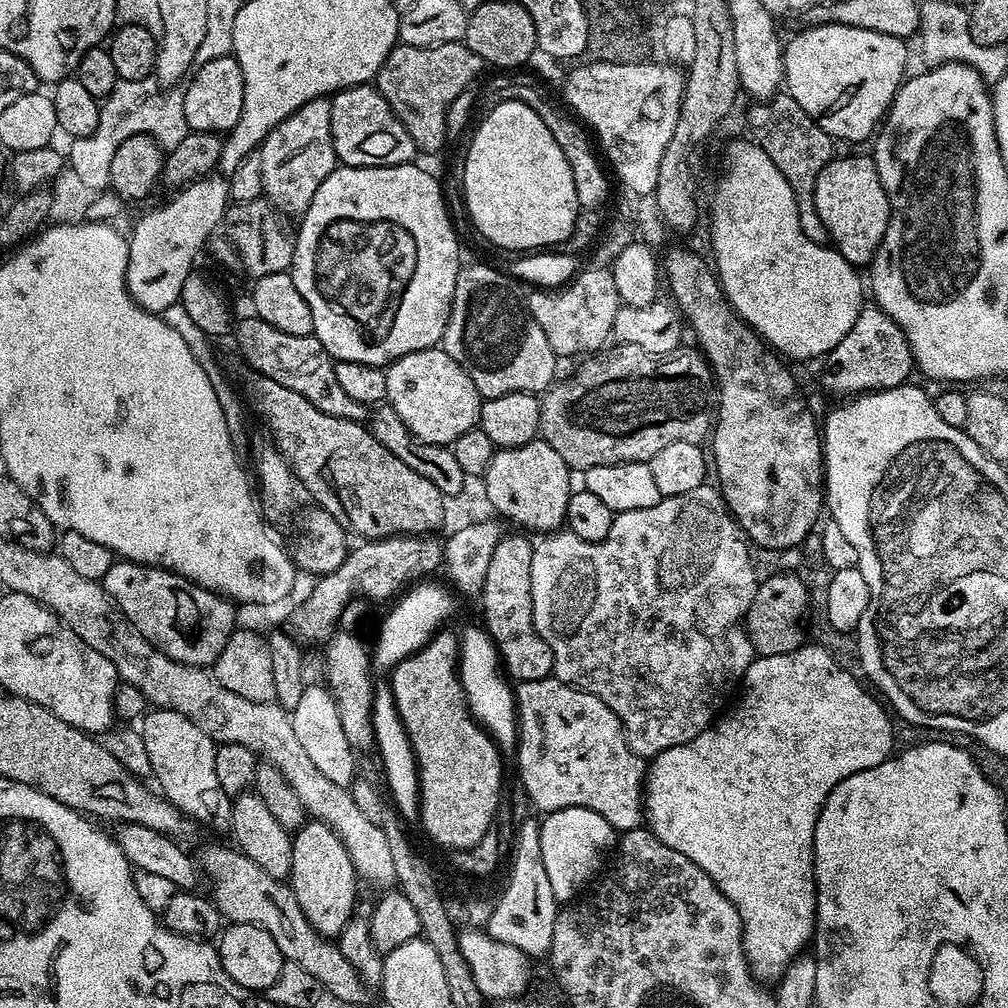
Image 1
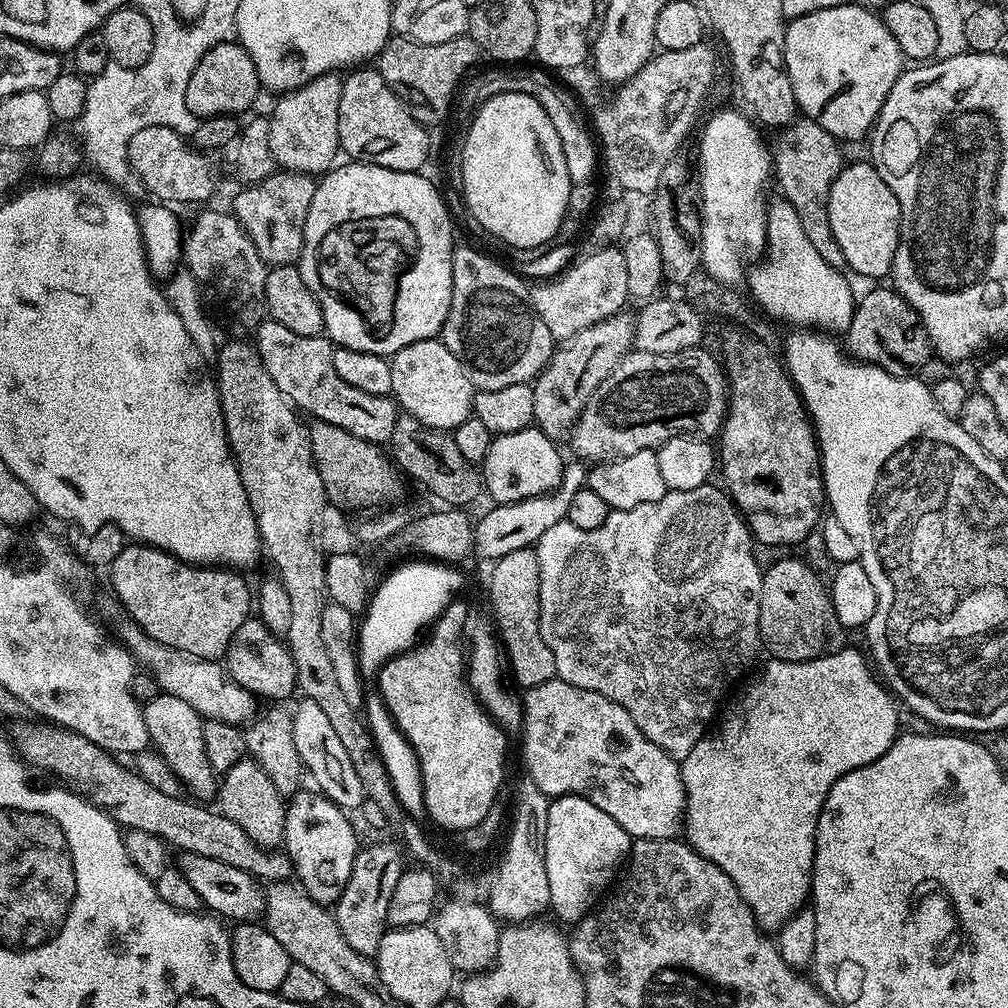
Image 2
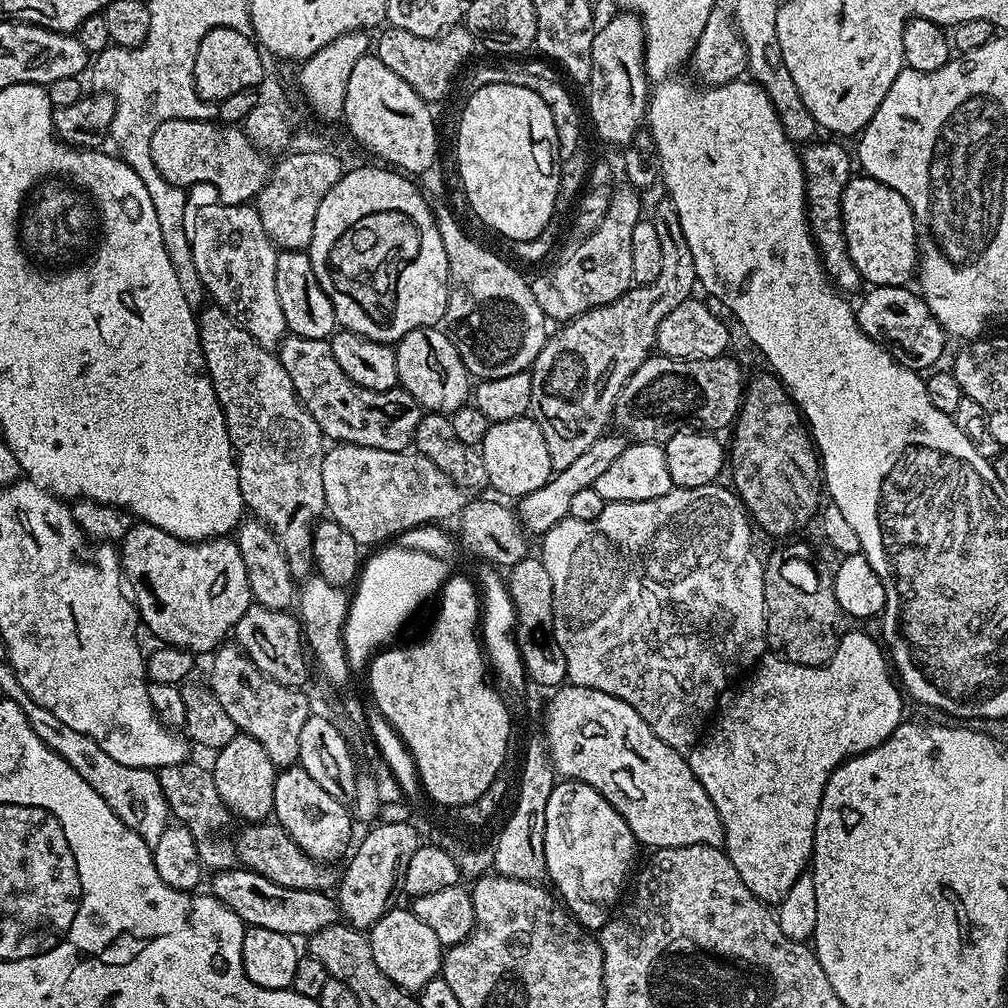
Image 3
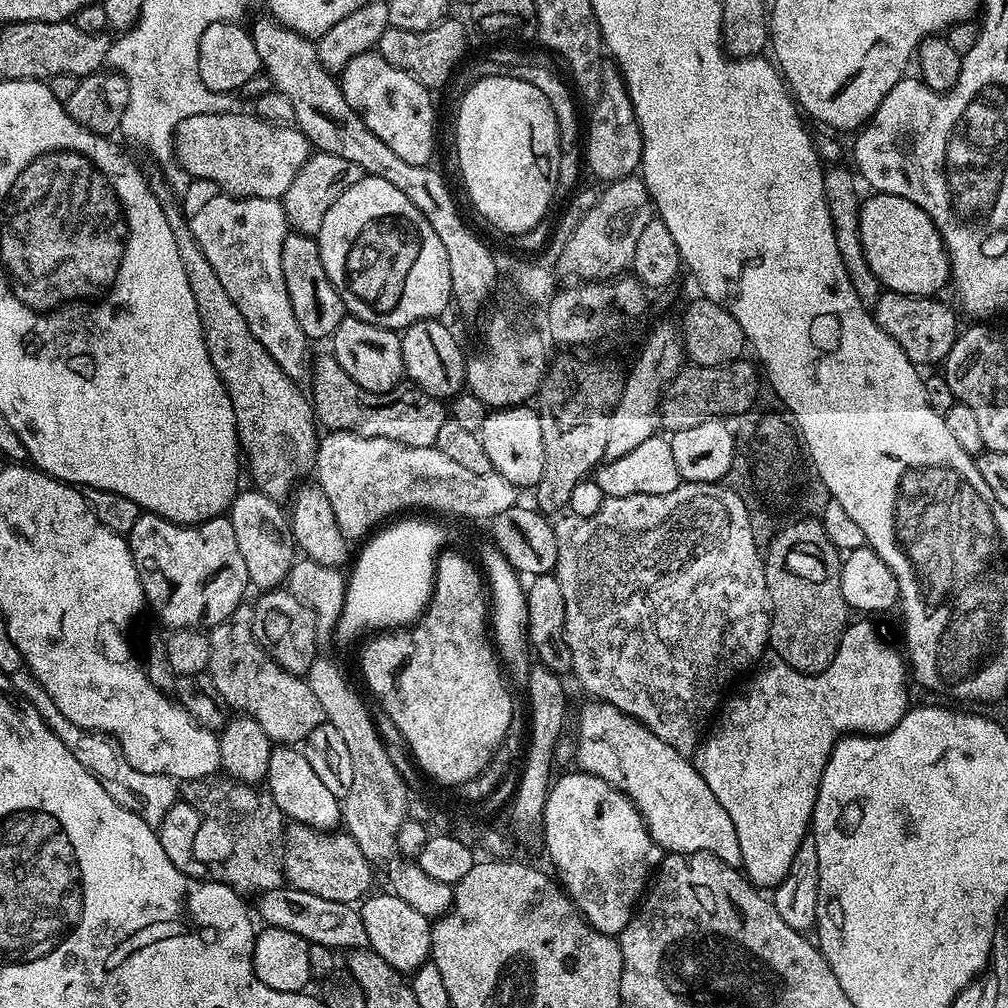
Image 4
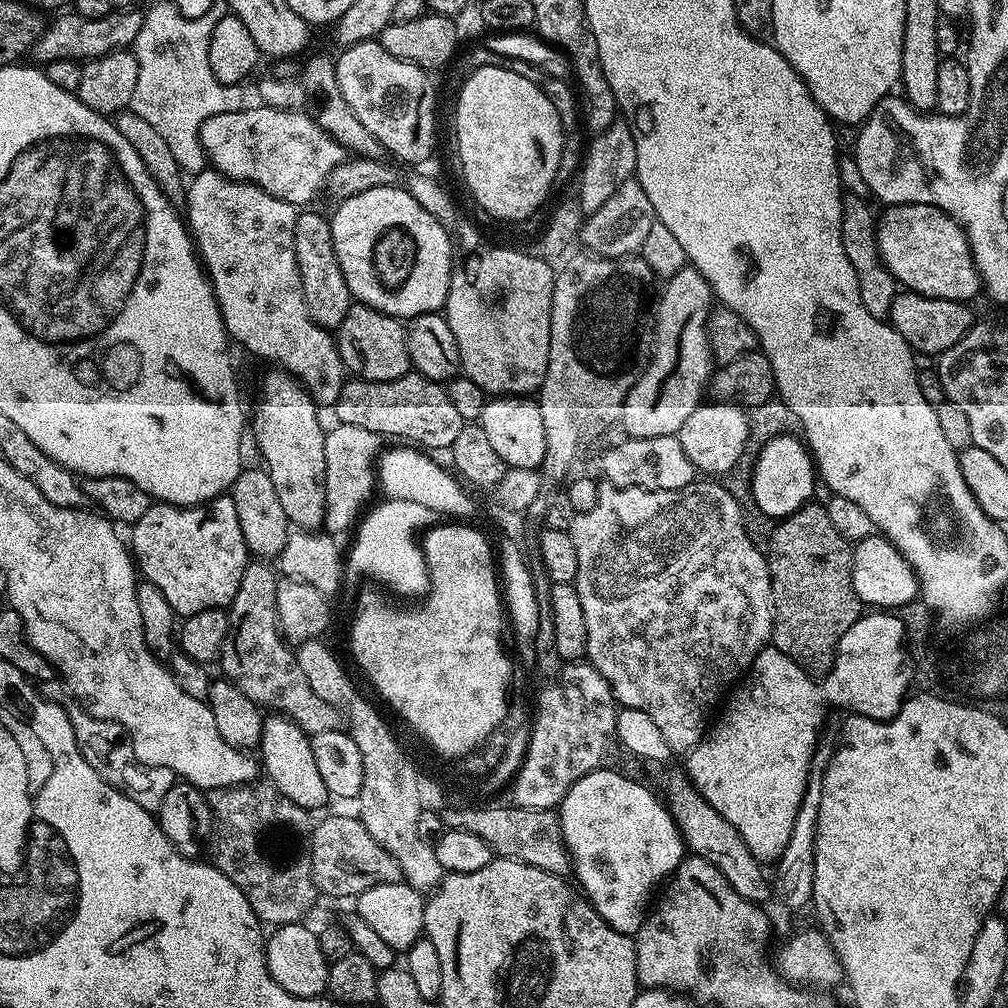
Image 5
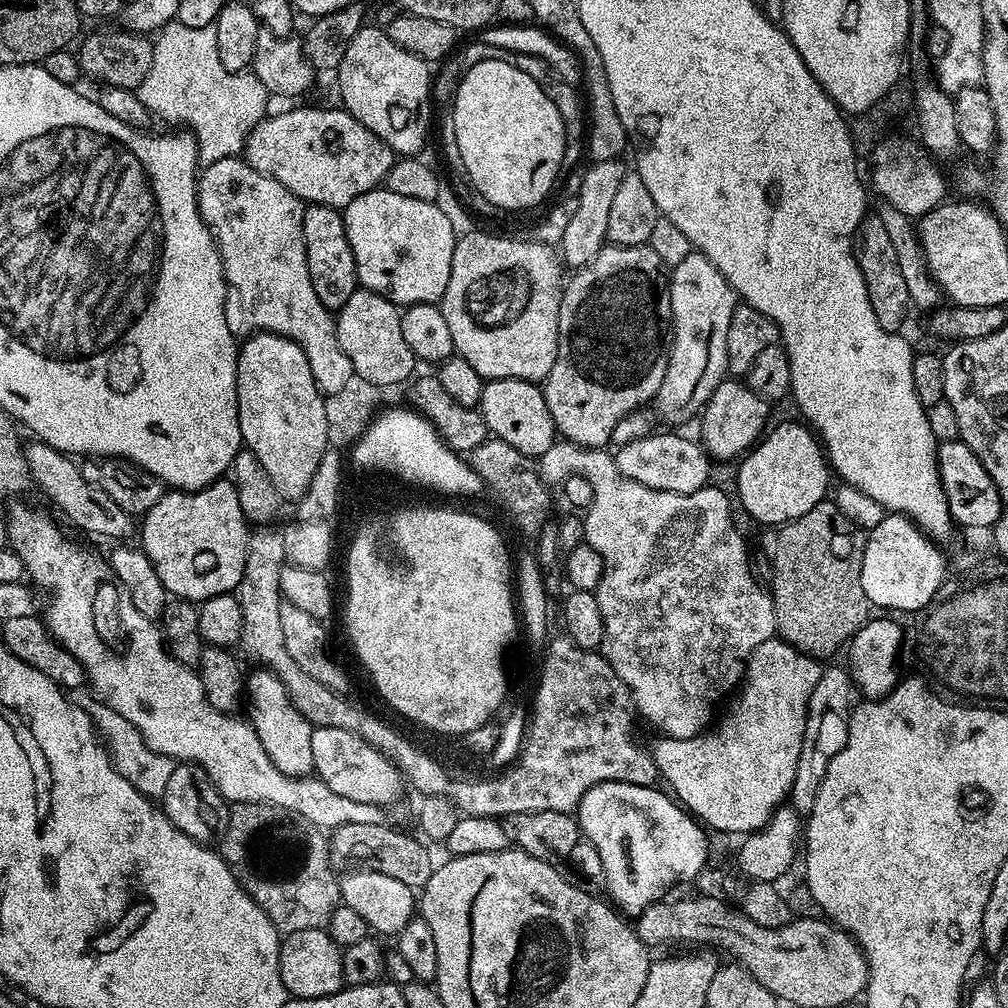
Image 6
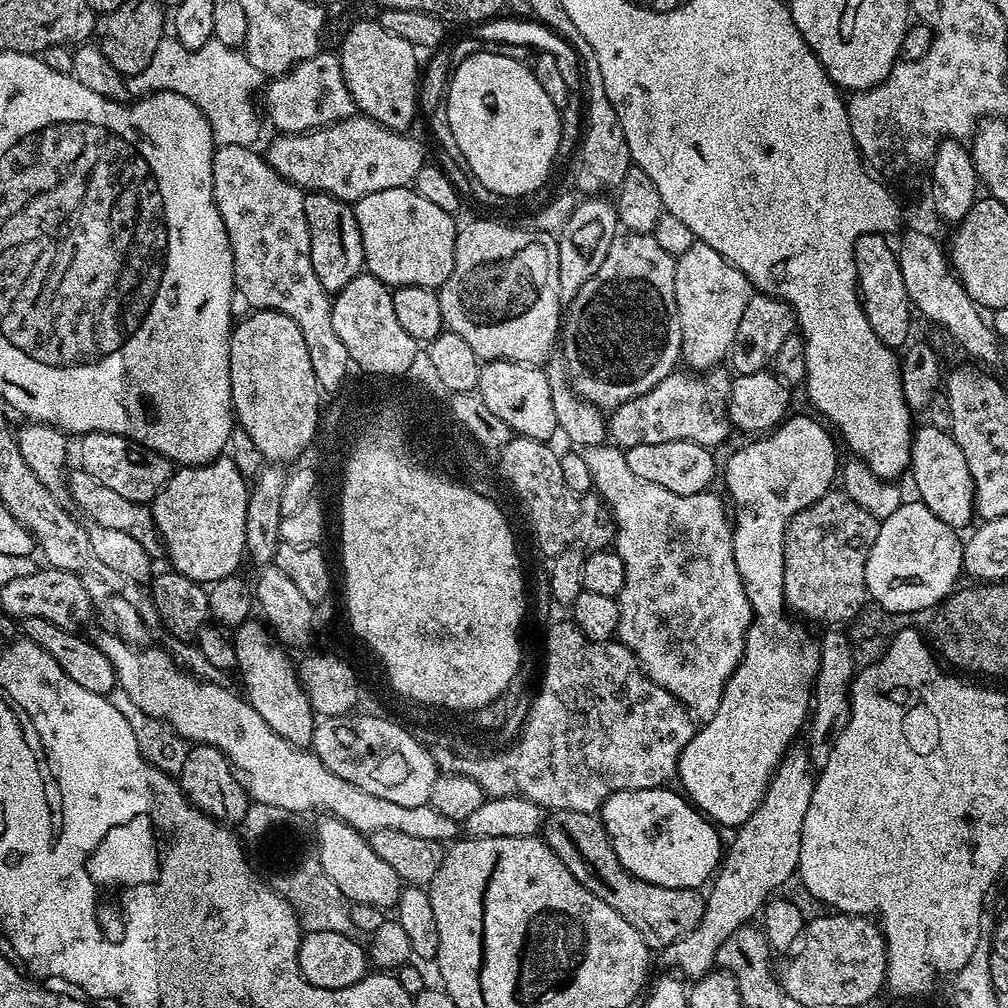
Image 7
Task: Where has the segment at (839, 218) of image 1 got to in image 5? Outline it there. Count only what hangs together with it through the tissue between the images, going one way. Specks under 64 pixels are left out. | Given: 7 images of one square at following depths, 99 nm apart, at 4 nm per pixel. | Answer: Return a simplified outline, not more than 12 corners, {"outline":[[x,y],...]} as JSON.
{"outline":[[929,204],[876,225],[897,285],[972,302],[982,281],[968,234]]}

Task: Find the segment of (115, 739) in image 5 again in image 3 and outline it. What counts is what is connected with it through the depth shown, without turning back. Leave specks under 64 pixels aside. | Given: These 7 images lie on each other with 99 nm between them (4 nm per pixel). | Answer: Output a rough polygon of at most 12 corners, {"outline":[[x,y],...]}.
{"outline":[[33,700],[34,734],[149,846],[170,809],[153,769],[122,766]]}

